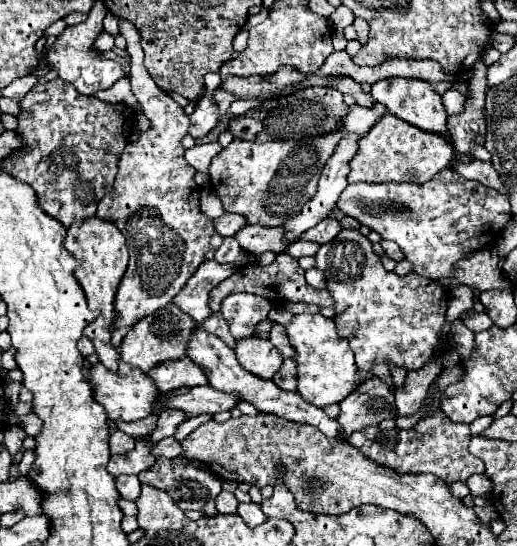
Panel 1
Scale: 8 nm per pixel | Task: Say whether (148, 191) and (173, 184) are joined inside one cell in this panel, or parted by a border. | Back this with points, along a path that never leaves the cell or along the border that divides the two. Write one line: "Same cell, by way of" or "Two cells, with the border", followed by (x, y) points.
Same cell, by way of (158, 181)

